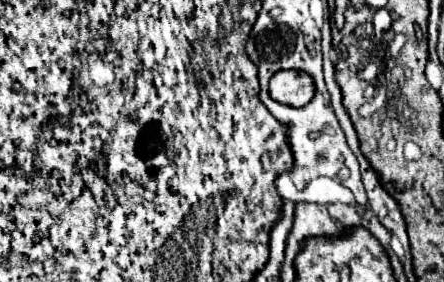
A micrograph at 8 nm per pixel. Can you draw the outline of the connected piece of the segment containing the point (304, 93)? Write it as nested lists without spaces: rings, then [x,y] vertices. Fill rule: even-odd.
[[[279,70],[269,80],[269,96],[275,102],[301,108],[311,102],[315,84],[311,76],[299,70]]]

